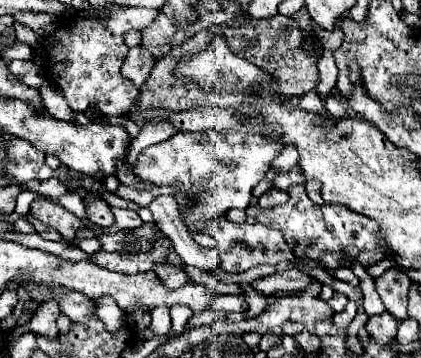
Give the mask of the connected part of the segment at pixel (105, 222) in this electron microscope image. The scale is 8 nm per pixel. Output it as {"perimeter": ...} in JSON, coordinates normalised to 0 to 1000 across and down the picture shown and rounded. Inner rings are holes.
{"perimeter":[[[211,542],[211,575],[207,575],[207,609],[226,620],[230,631],[264,631],[268,626],[268,598],[254,575],[249,559],[230,553],[226,542]]]}

